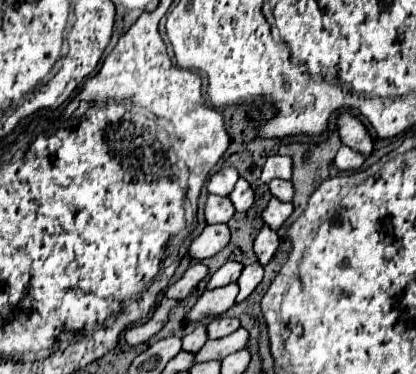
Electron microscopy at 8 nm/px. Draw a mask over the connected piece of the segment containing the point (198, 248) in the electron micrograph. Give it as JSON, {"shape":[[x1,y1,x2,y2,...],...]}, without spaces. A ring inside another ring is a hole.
{"shape":[[208,225,204,231,190,243,188,255,192,259,208,259,214,257,218,251,222,251,230,241,230,231,226,225]]}

